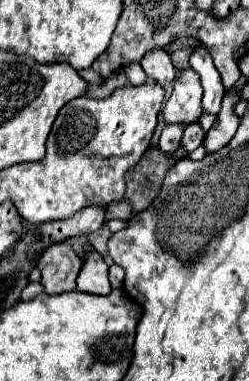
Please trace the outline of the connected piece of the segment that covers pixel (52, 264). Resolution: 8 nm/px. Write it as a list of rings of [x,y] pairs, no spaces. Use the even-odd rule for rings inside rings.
[[[63,242],[49,246],[49,250],[41,254],[37,266],[29,270],[27,278],[29,282],[39,282],[41,279],[45,294],[61,294],[75,290],[75,278],[81,270],[81,258],[71,246]]]

